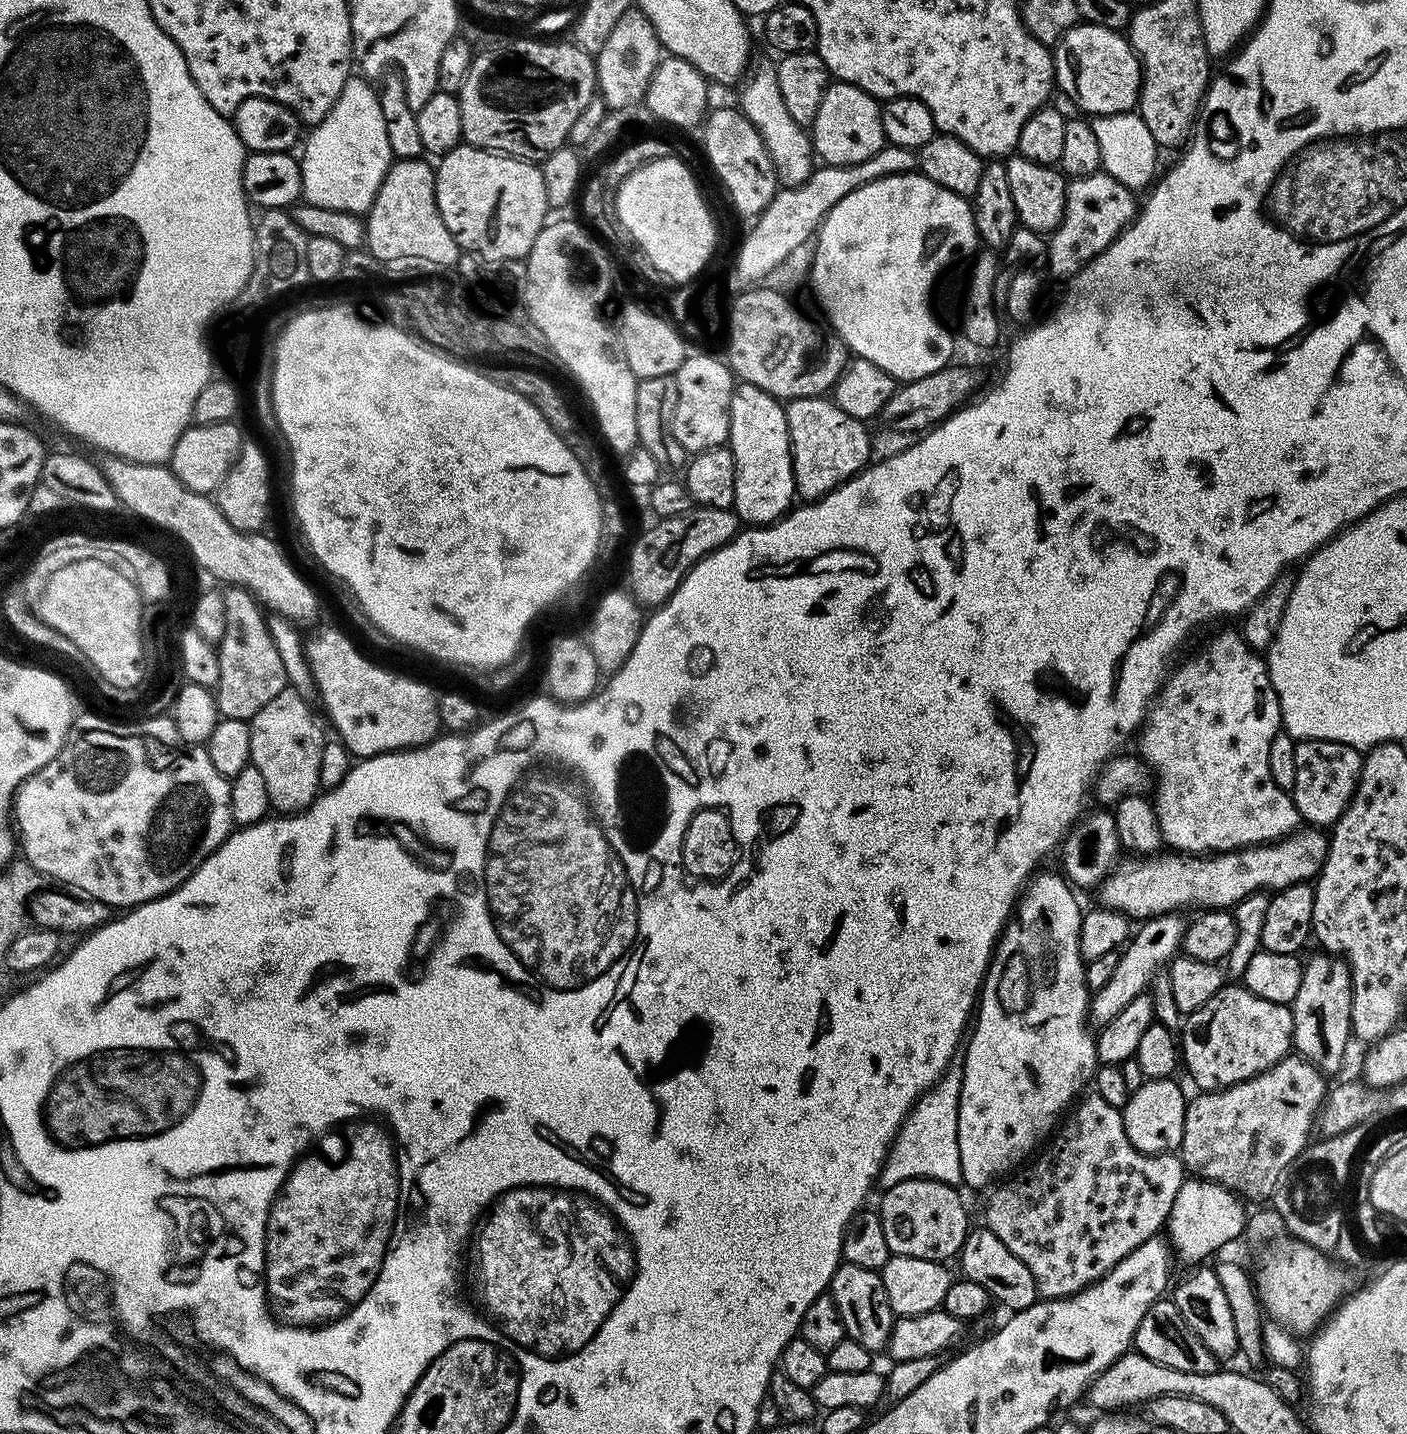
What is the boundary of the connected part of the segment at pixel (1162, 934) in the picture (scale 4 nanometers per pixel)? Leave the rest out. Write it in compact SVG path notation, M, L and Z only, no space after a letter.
M1180 914L1154 916L1145 919L1141 923L1144 925L1137 932L1135 929L1134 935L1120 952L1120 961L1118 966L1114 966L1114 974L1110 974L1110 982L1091 993L1090 1020L1093 1025L1102 1026L1110 1022L1110 1018L1115 1018L1129 1002L1134 1002L1134 998L1145 995L1152 976L1177 955L1178 949L1184 943L1186 920L1182 917Z

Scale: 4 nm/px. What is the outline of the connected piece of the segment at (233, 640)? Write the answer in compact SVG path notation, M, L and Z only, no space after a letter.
M228 586L223 589L224 605L226 606L226 630L222 634L218 645L218 670L220 682L215 689L217 713L225 720L251 721L262 706L274 702L278 694L282 694L289 687L286 678L286 666L282 666L282 658L278 655L278 646L274 646L274 638L268 629L268 616L259 600L239 586Z

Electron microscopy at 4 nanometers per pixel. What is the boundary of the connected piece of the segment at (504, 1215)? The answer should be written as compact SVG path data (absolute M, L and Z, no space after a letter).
M531 1184L525 1188L512 1188L501 1194L487 1209L479 1228L480 1233L477 1236L475 1233L470 1244L470 1256L472 1252L473 1258L476 1259L476 1265L472 1268L472 1276L476 1279L476 1296L480 1299L481 1304L479 1307L490 1323L507 1340L532 1354L532 1360L544 1360L544 1364L564 1364L564 1360L576 1360L576 1354L582 1350L588 1352L590 1338L594 1338L594 1334L598 1334L598 1332L604 1332L602 1322L606 1322L606 1318L610 1318L610 1310L614 1310L614 1306L618 1306L634 1271L632 1245L622 1231L617 1217L609 1212L604 1205L597 1204L590 1196L562 1188L539 1188Z

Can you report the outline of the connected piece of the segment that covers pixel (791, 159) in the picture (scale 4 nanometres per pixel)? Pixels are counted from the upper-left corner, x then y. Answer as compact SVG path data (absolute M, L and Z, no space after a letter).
M771 59L760 60L757 64L755 61L743 84L744 89L740 92L738 108L761 136L772 159L772 165L776 168L777 181L785 188L796 188L804 184L814 171L812 138L806 131L805 125L790 118L790 110L786 110L786 102L782 102L782 90L778 90L775 63Z

